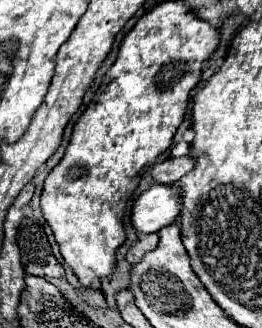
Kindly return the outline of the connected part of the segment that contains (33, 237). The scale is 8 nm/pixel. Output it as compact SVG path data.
M24 218L18 230L18 246L22 254L22 266L28 274L62 278L64 268L54 258L50 242L44 232L44 224L36 218Z

